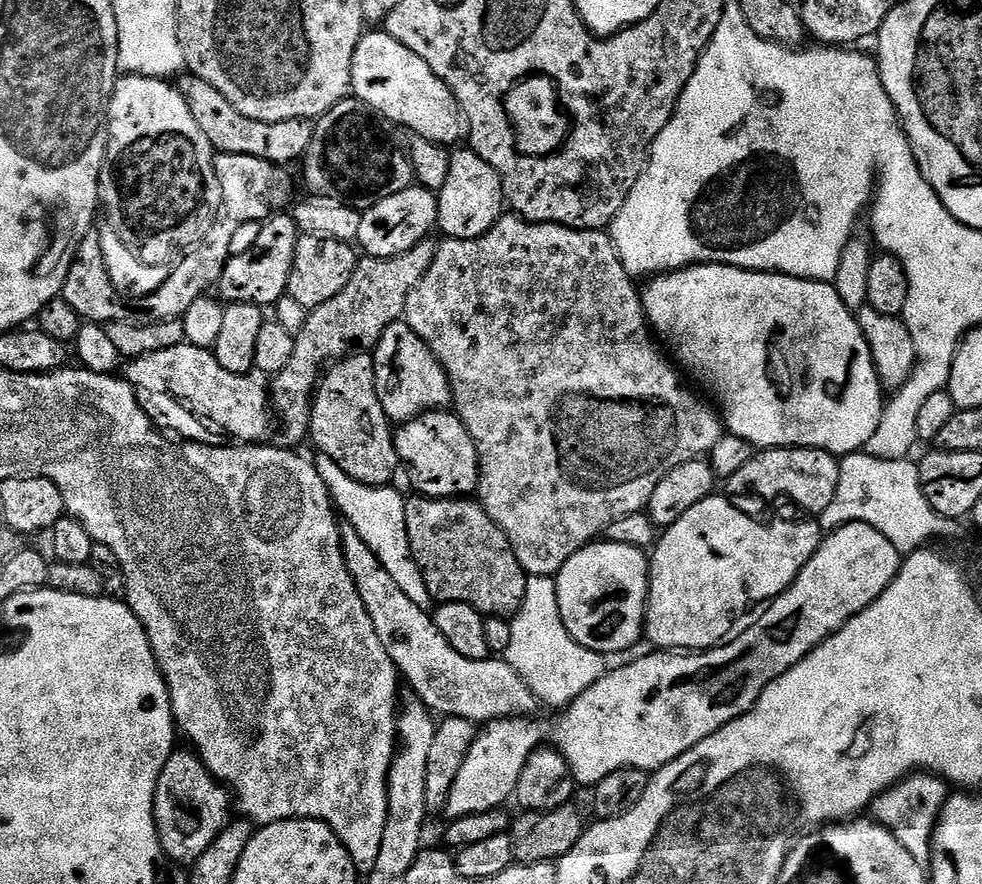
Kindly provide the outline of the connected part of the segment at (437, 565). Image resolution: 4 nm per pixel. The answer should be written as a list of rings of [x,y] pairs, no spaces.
[[[412,494],[412,497],[409,495],[404,504],[409,545],[412,547],[412,555],[415,556],[421,574],[428,584],[431,599],[440,604],[450,602],[469,604],[488,618],[515,616],[526,598],[529,575],[522,570],[518,558],[514,558],[510,538],[506,538],[498,522],[494,522],[494,518],[486,514],[483,504],[472,498],[435,500],[432,496],[419,494]]]

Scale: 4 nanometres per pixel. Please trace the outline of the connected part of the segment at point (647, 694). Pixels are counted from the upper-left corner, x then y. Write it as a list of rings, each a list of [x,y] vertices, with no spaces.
[[[863,523],[843,524],[836,531],[829,531],[827,535],[820,541],[820,548],[814,554],[814,558],[810,558],[810,562],[806,562],[806,566],[798,574],[798,578],[781,596],[776,597],[763,609],[764,613],[760,616],[760,621],[757,624],[752,624],[744,633],[733,635],[727,642],[721,643],[715,648],[707,650],[696,650],[689,654],[684,650],[652,650],[649,656],[640,656],[637,660],[632,660],[629,664],[624,664],[621,668],[605,671],[602,678],[598,678],[598,682],[594,682],[594,686],[590,686],[590,690],[586,690],[586,694],[578,694],[578,698],[574,703],[563,709],[553,720],[536,720],[537,718],[525,718],[523,716],[514,716],[507,720],[490,720],[487,721],[477,731],[476,741],[470,746],[470,750],[466,754],[466,762],[462,762],[462,770],[458,770],[458,778],[454,778],[454,786],[448,795],[448,806],[446,809],[449,817],[465,816],[466,814],[474,814],[475,812],[490,812],[504,806],[507,800],[513,799],[516,787],[518,786],[518,774],[522,774],[522,766],[526,766],[526,758],[530,758],[530,754],[535,748],[541,746],[551,746],[566,758],[566,762],[570,766],[572,776],[576,779],[577,785],[595,786],[598,782],[602,782],[602,778],[606,778],[606,774],[614,774],[614,770],[622,770],[623,768],[643,768],[645,770],[659,770],[665,764],[674,762],[682,754],[686,754],[686,750],[690,750],[694,746],[698,746],[698,742],[702,742],[706,738],[710,738],[710,734],[714,734],[718,730],[722,730],[722,726],[726,726],[732,720],[737,720],[739,716],[745,716],[754,705],[756,700],[762,694],[762,690],[770,682],[774,682],[774,678],[778,678],[782,674],[786,674],[786,670],[790,670],[797,662],[804,657],[808,652],[813,652],[827,636],[832,636],[838,631],[847,620],[852,616],[857,616],[862,610],[870,607],[880,595],[894,582],[894,578],[900,573],[900,565],[902,563],[902,555],[895,549],[894,544],[890,542],[890,538],[880,533],[872,525]]]

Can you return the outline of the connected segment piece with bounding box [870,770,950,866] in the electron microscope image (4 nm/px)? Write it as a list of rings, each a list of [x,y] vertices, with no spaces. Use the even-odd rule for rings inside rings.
[[[917,770],[878,794],[870,805],[870,812],[876,823],[888,828],[890,834],[894,834],[894,838],[898,838],[902,846],[906,846],[906,851],[912,857],[920,864],[928,866],[932,862],[932,834],[949,795],[949,785],[940,777],[931,772]]]

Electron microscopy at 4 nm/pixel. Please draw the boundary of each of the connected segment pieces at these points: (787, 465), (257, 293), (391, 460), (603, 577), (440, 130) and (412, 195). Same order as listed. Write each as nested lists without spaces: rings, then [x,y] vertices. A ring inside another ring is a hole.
[[[766,448],[752,455],[738,474],[727,477],[726,492],[732,498],[765,496],[772,500],[775,496],[789,496],[798,507],[808,511],[805,513],[819,514],[837,493],[839,468],[840,460],[820,448]]]
[[[277,214],[259,225],[260,233],[245,252],[229,255],[226,270],[218,285],[219,299],[228,304],[275,306],[287,293],[290,270],[294,266],[294,250],[302,235],[291,214]]]
[[[360,350],[335,361],[321,375],[316,395],[312,397],[310,440],[350,478],[366,486],[383,488],[391,485],[396,471],[401,471],[394,424],[386,410],[382,410],[382,402],[378,402],[374,362],[367,351]]]
[[[593,542],[586,545],[582,550],[578,550],[578,554],[574,554],[574,558],[570,558],[570,562],[566,562],[566,566],[562,566],[562,570],[557,572],[554,577],[556,589],[558,590],[558,610],[562,614],[562,622],[566,626],[566,630],[570,630],[570,638],[574,638],[574,642],[578,642],[582,646],[586,646],[590,650],[594,650],[601,654],[609,654],[608,652],[628,652],[639,642],[640,636],[642,640],[646,632],[646,617],[648,614],[649,563],[650,560],[646,555],[645,549],[635,548],[634,546],[622,546],[621,544],[610,544],[607,542]]]
[[[383,30],[365,31],[358,42],[358,50],[354,50],[354,66],[352,67],[351,95],[366,106],[373,108],[378,115],[393,125],[401,124],[408,132],[417,132],[435,144],[456,146],[466,136],[464,111],[450,86],[414,54],[414,50],[406,50],[402,42],[394,42]]]
[[[419,186],[407,188],[398,194],[390,194],[390,198],[382,198],[373,208],[363,209],[362,226],[358,226],[356,235],[363,255],[390,258],[406,254],[406,250],[418,246],[418,242],[429,239],[431,232],[428,231],[437,227],[436,215],[439,209],[437,193]]]

